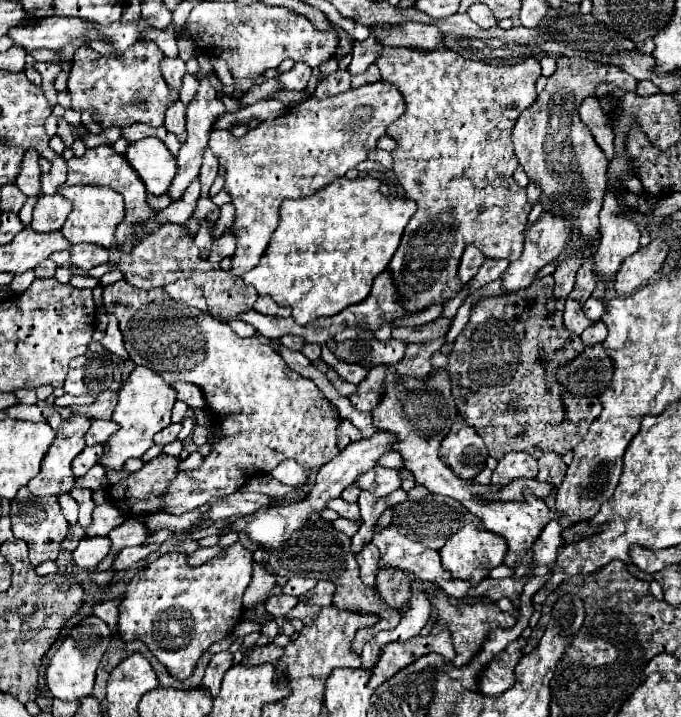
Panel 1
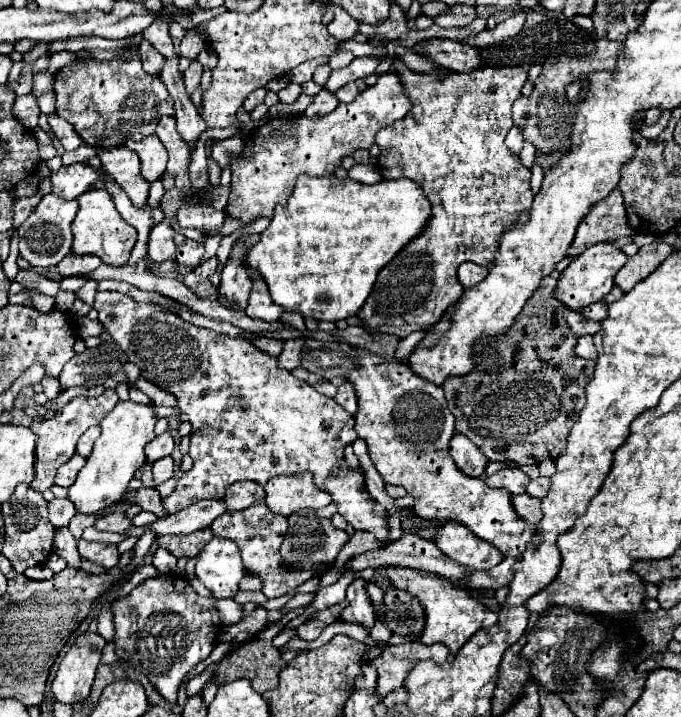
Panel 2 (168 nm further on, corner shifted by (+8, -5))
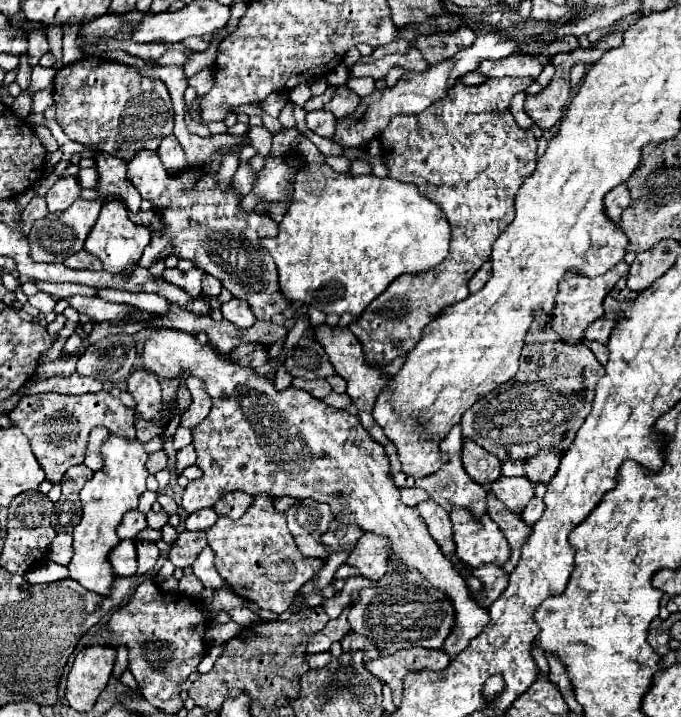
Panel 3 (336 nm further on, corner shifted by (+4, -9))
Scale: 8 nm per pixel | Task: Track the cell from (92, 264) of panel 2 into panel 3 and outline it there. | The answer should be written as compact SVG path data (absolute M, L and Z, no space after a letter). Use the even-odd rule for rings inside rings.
M86 251L74 253L72 257L68 257L68 259L64 261L64 265L68 265L70 269L92 269L92 271L100 271L100 269L102 269L98 257L92 257L92 255L86 253Z

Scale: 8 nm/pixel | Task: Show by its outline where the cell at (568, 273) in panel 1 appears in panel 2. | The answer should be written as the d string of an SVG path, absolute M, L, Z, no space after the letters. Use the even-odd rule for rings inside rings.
M616 187L606 199L592 205L588 215L582 219L576 239L568 249L570 257L584 253L588 247L604 241L614 241L618 237L630 237L634 229L628 225L626 209L622 201L622 191Z

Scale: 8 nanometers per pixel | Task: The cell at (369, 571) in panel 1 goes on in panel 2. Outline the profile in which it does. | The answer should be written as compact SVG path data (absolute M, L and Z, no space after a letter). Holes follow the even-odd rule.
M356 579L350 587L348 587L348 595L346 599L350 601L350 605L342 611L340 621L346 623L358 623L364 625L366 629L370 629L374 625L374 615L372 615L372 605L370 605L370 597L364 591L366 581Z

